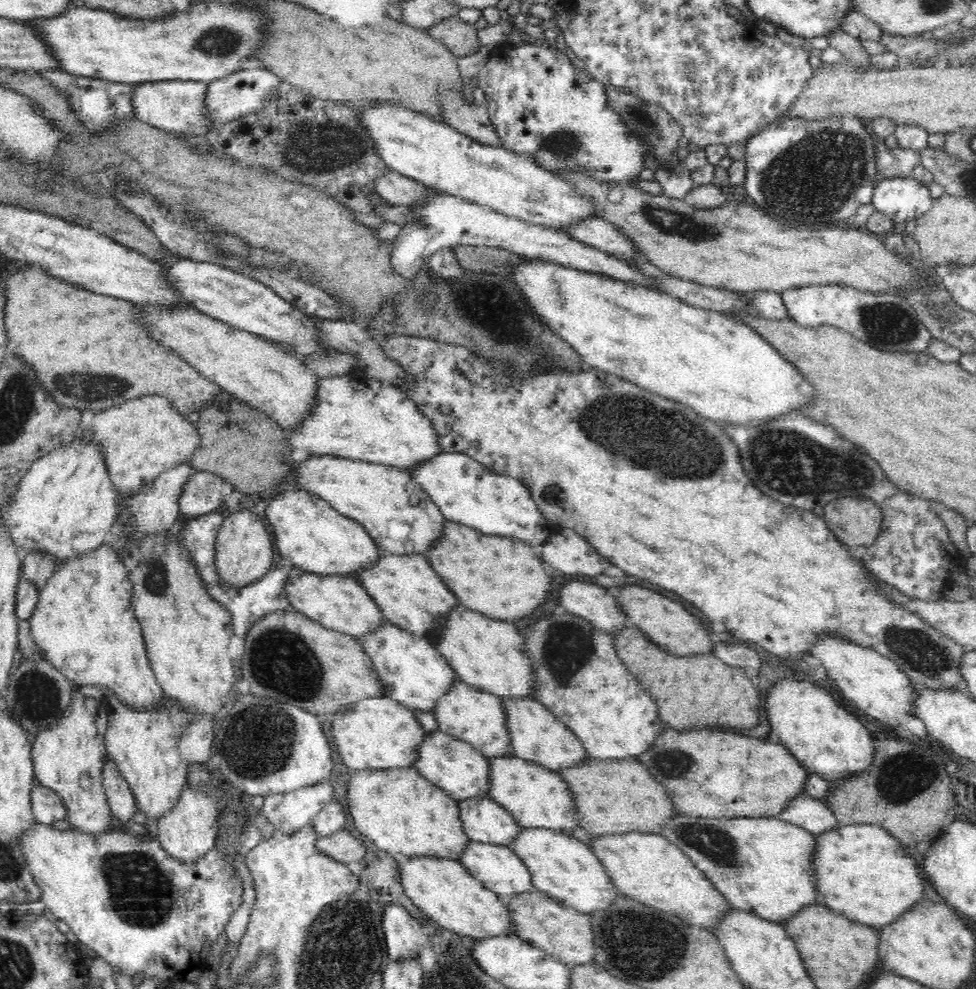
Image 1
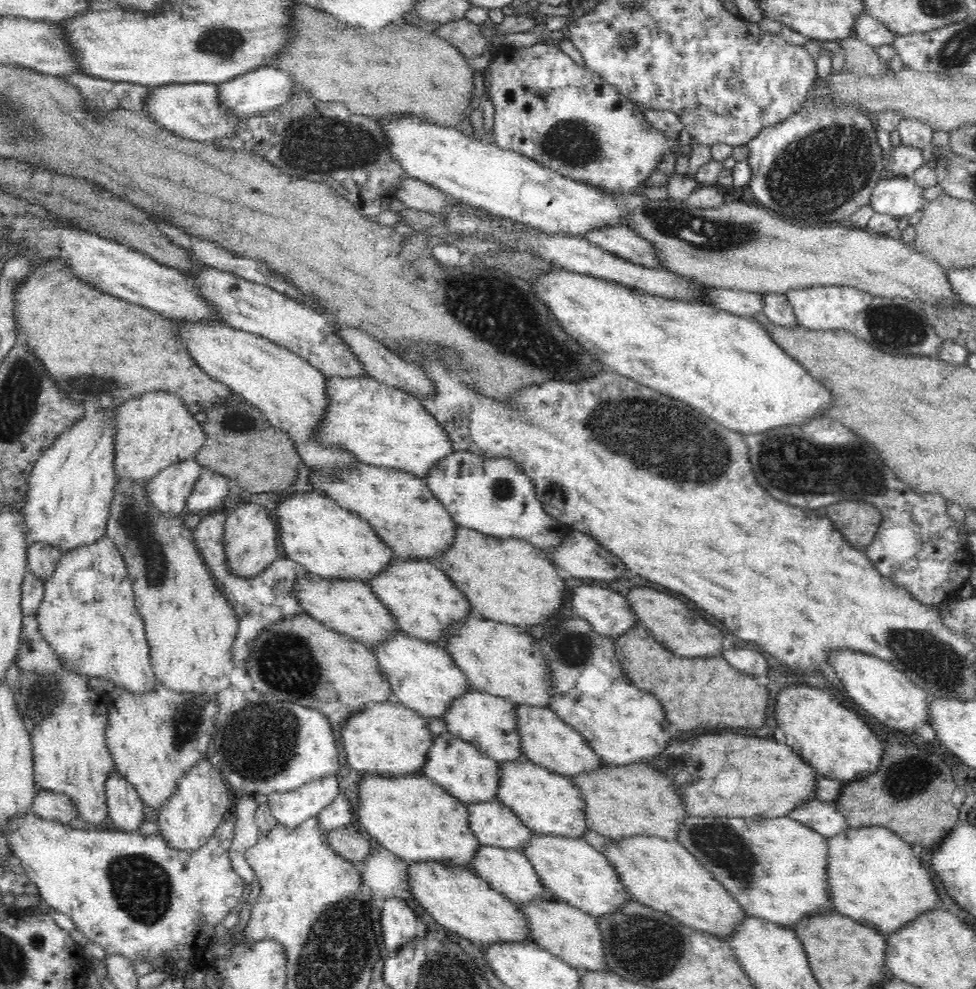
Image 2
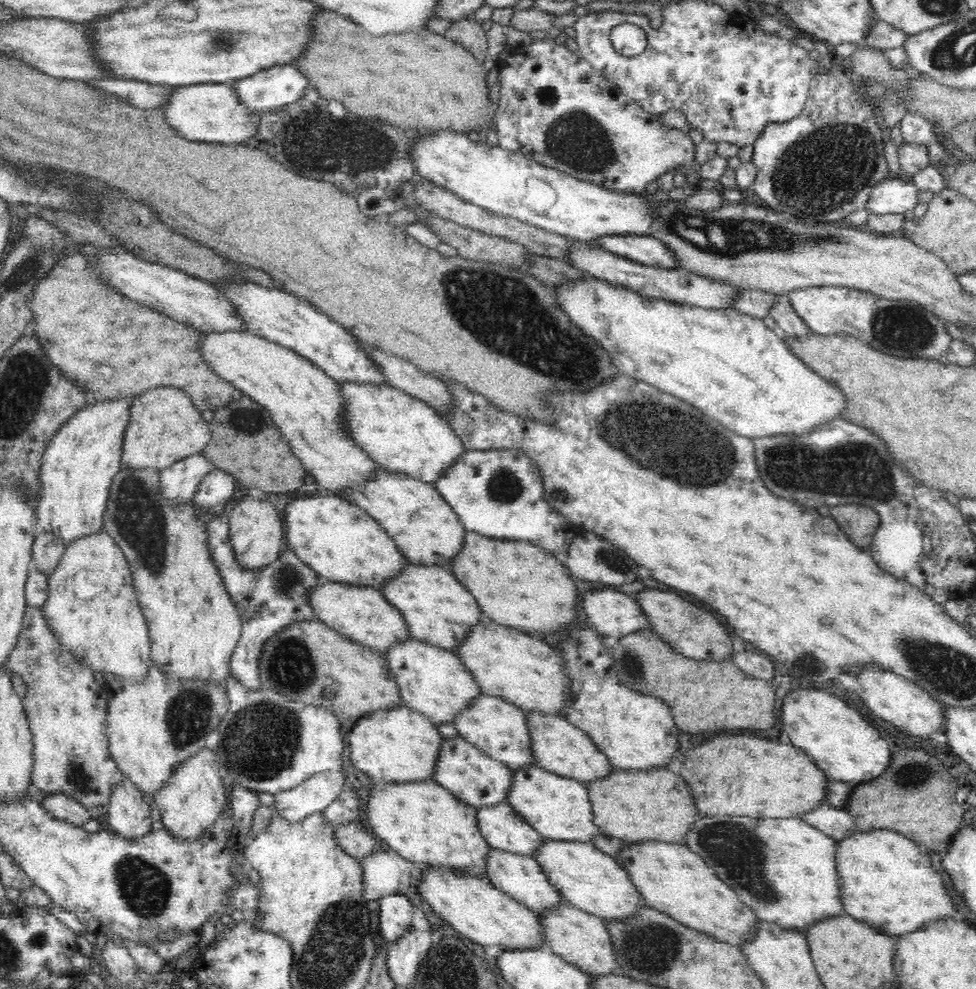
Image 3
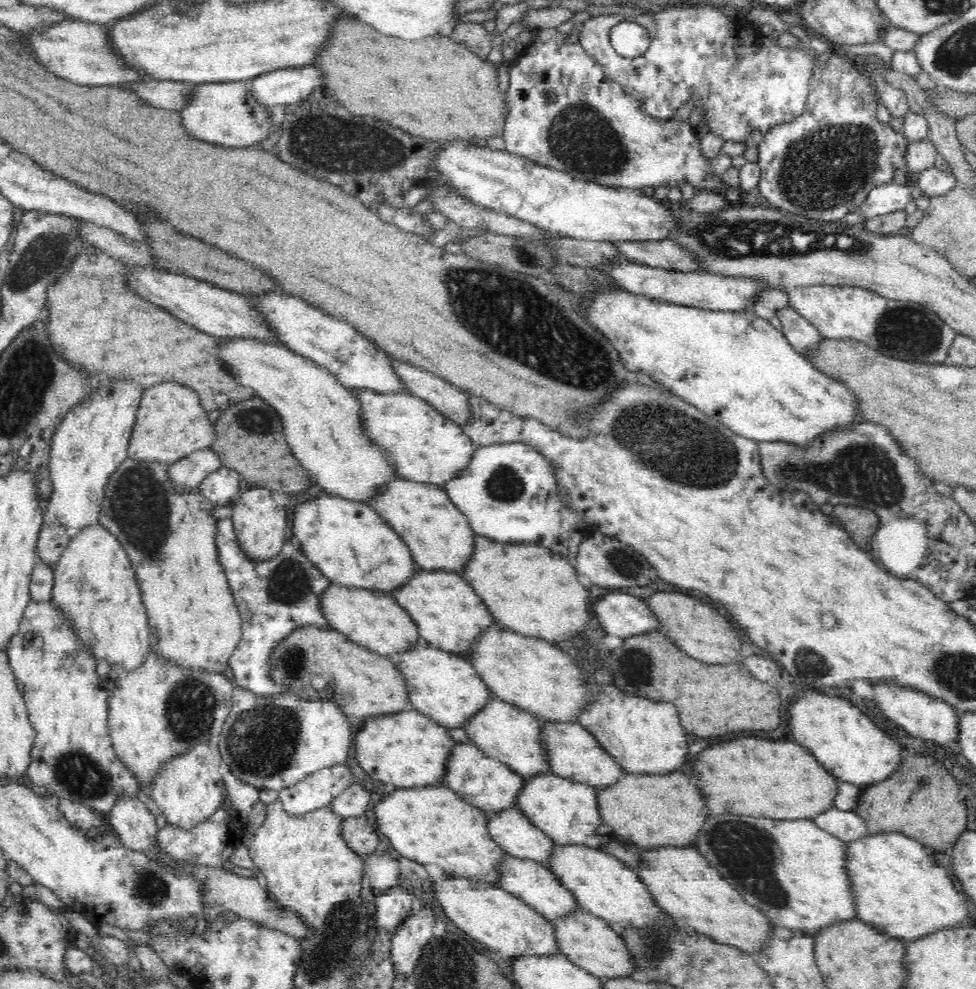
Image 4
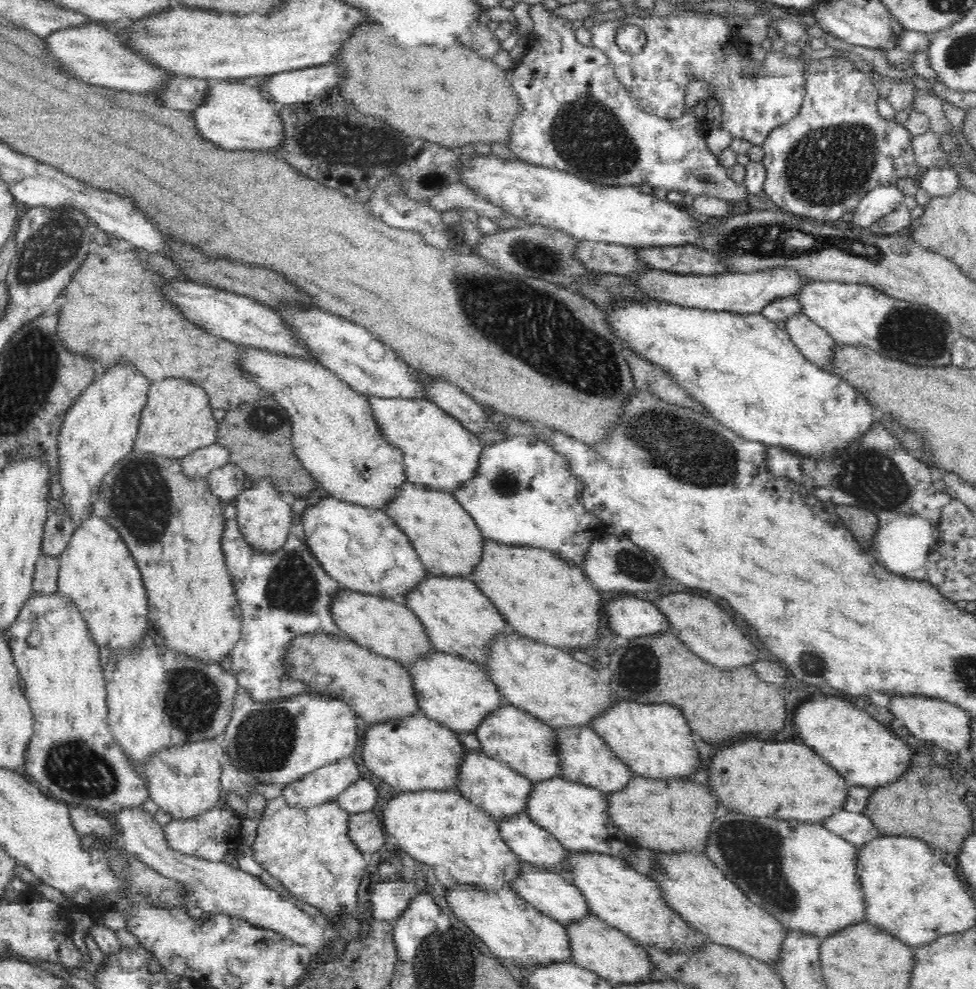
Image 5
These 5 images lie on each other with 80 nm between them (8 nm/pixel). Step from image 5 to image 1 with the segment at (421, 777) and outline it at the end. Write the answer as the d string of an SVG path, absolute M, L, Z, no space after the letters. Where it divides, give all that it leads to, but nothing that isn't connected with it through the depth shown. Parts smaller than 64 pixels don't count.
M390 695L360 700L348 711L334 714L332 722L334 744L350 771L388 771L414 767L426 733L414 716L414 711L396 702Z

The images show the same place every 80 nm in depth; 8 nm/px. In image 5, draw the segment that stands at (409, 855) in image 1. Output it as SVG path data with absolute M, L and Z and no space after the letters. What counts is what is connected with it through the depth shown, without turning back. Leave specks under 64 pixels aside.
M454 791L400 792L382 809L383 824L387 834L394 836L404 852L412 858L431 866L445 866L457 883L472 886L480 891L514 891L514 884L522 878L524 863L506 843L500 832L500 822Z

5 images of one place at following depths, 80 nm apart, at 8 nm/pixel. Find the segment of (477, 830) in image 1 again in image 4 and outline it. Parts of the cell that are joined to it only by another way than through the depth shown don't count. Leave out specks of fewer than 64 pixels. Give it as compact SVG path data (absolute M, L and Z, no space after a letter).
M518 807L498 815L487 814L487 818L492 837L511 856L545 865L555 856L554 840L534 826Z

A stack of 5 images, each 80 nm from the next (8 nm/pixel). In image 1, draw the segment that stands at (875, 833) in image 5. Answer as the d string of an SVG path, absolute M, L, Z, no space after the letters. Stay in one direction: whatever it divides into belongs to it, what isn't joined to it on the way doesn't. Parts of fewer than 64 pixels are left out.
M806 794L796 798L778 819L817 834L839 828L837 817L826 802Z

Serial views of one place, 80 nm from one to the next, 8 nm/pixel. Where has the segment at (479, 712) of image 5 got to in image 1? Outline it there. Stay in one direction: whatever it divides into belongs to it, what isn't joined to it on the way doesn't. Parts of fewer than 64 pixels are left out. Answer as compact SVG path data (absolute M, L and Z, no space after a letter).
M387 623L376 632L365 635L359 640L365 648L366 653L370 655L372 664L380 677L381 684L384 684L384 688L389 690L389 695L396 700L396 702L399 702L406 708L418 710L418 712L434 713L434 708L438 706L438 700L444 698L444 696L452 690L454 684L460 680L454 667L452 667L452 665L446 661L446 657L438 651L438 647L434 644L433 639L412 636L410 632L402 630L396 625Z

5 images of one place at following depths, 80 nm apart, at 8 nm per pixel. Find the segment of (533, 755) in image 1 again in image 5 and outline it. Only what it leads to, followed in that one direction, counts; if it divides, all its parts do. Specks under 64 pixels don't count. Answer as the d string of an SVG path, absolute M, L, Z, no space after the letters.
M591 727L556 728L558 733L558 753L562 755L562 777L579 783L608 796L626 789L636 775L620 757L614 753L609 744Z

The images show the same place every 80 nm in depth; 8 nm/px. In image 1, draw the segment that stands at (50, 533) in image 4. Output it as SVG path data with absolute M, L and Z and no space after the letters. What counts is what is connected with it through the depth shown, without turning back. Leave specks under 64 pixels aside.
M42 549L24 552L22 556L22 576L42 589L59 565L56 556Z

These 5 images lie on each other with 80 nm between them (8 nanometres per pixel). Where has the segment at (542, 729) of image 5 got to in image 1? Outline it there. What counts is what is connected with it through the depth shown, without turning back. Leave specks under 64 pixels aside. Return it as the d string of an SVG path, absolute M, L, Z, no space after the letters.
M458 680L452 690L438 700L433 714L438 722L438 730L470 743L489 759L512 756L512 735L502 697L480 692Z

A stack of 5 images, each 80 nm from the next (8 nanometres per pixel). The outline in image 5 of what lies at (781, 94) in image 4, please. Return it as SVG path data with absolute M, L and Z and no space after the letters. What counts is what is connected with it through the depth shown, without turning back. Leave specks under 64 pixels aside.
M699 12L633 17L630 21L645 34L645 45L634 54L622 51L616 43L618 28L628 21L620 18L588 23L583 34L591 46L609 53L618 79L643 112L677 119L684 115L686 84L692 80L706 80L712 84L712 97L720 102L723 111L720 125L734 137L744 138L753 145L762 145L774 128L786 124L799 112L804 95L803 64L806 58L773 50L761 63L742 58L746 47L739 51L743 43L731 36L721 16L704 16Z

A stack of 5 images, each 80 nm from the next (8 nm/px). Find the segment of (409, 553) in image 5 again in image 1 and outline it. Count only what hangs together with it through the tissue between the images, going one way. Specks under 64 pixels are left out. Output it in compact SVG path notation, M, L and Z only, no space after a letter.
M304 488L274 496L265 509L265 518L280 556L306 573L354 576L356 572L374 568L374 564L384 556L378 543L362 524L342 515L328 501Z

